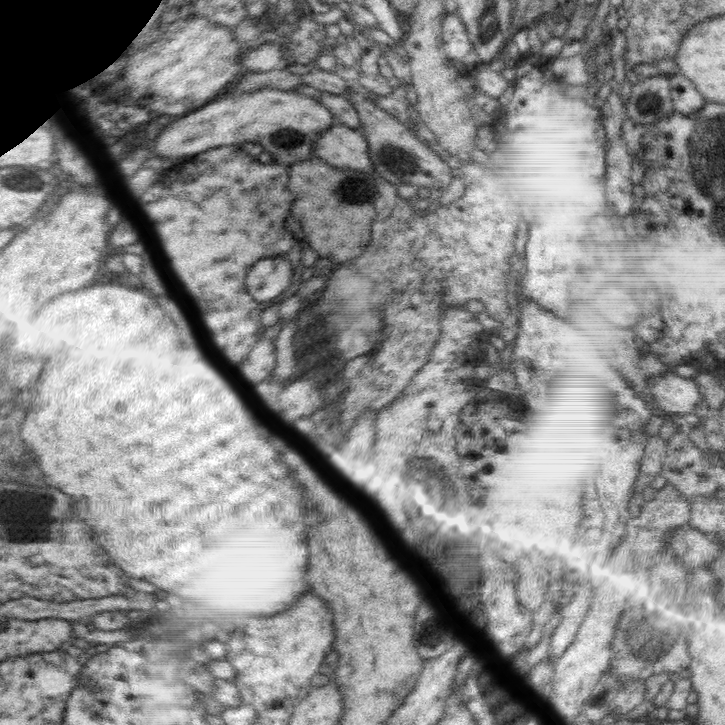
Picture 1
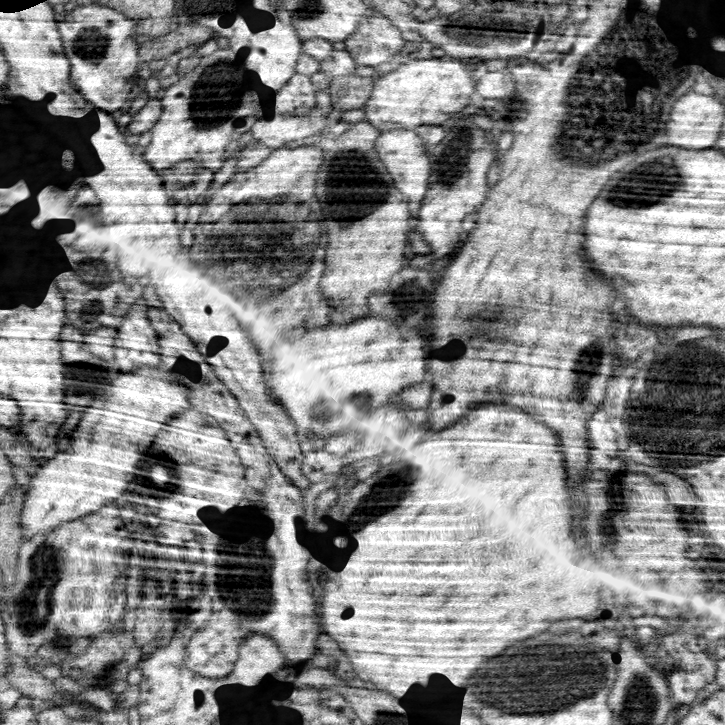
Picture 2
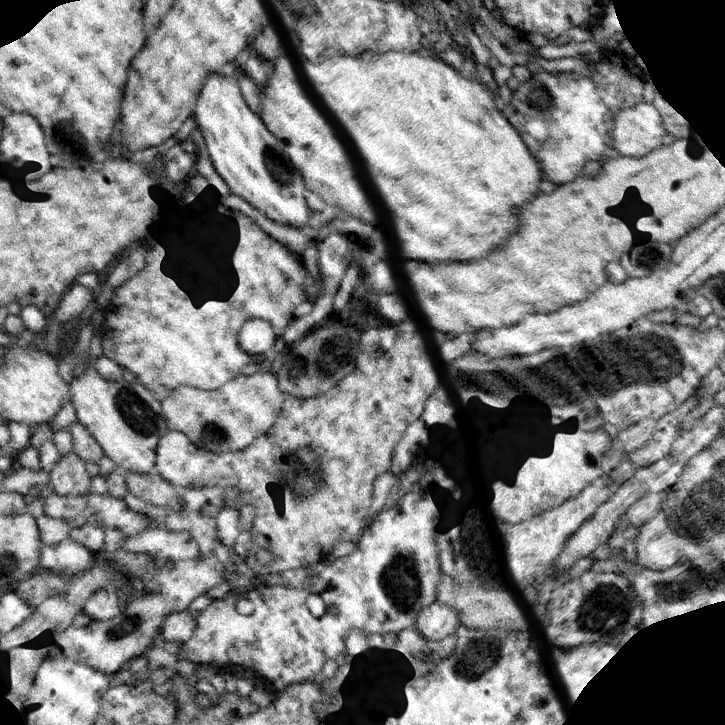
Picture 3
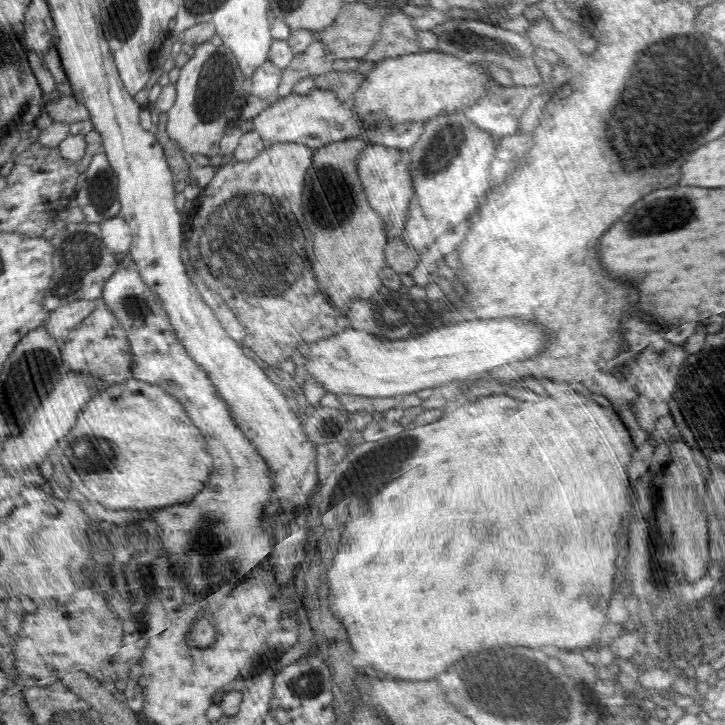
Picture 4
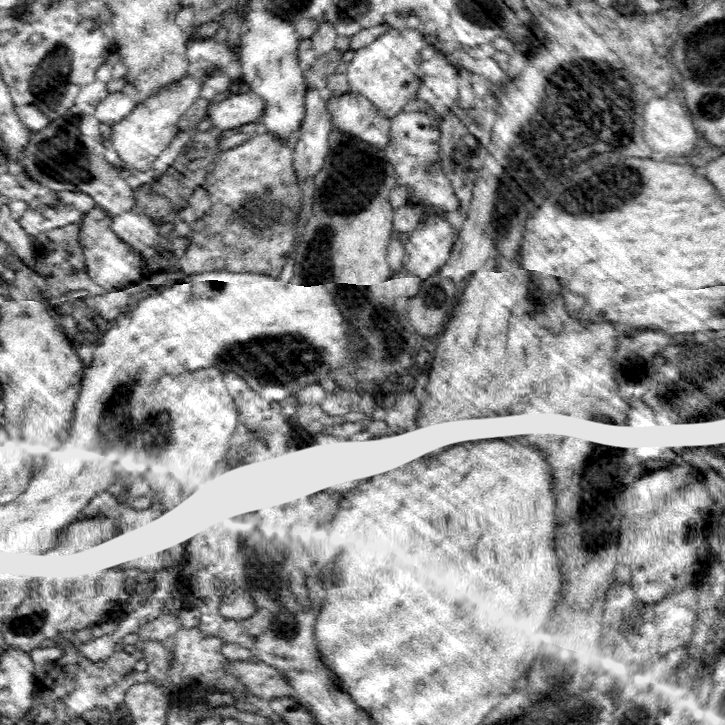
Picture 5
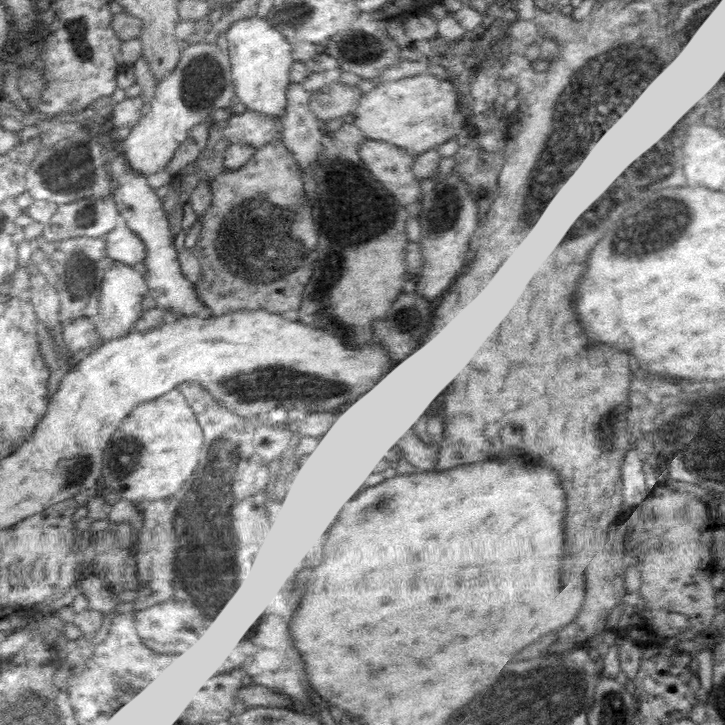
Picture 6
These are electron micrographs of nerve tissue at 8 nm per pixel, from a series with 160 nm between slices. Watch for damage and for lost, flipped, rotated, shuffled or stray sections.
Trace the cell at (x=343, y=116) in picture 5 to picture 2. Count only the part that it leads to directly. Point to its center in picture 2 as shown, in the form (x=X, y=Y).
(x=403, y=154)

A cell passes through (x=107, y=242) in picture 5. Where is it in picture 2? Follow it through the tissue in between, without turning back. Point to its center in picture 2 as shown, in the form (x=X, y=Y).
(x=138, y=344)

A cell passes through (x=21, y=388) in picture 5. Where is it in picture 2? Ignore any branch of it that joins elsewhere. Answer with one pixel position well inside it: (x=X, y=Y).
(x=25, y=364)

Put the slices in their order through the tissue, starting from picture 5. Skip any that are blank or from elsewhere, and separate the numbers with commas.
5, 6, 2, 4, 3, 1

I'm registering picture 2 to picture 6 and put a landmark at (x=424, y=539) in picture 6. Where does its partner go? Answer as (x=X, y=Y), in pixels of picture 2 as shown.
(x=427, y=520)

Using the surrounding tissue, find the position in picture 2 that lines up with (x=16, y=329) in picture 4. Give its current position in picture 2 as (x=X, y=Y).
(x=55, y=350)

